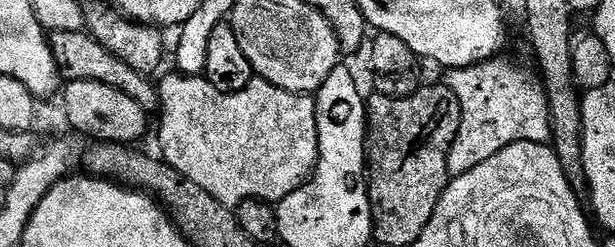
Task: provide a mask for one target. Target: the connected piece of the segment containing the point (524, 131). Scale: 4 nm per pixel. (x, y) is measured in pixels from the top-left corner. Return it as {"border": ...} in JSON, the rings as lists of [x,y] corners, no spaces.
{"border":[[[493,59],[470,67],[450,69],[446,83],[462,107],[462,123],[448,156],[448,171],[452,177],[474,171],[478,163],[486,163],[490,155],[498,155],[514,143],[529,141],[546,145],[552,141],[551,116],[541,78],[528,69],[519,69],[512,61]]]}

